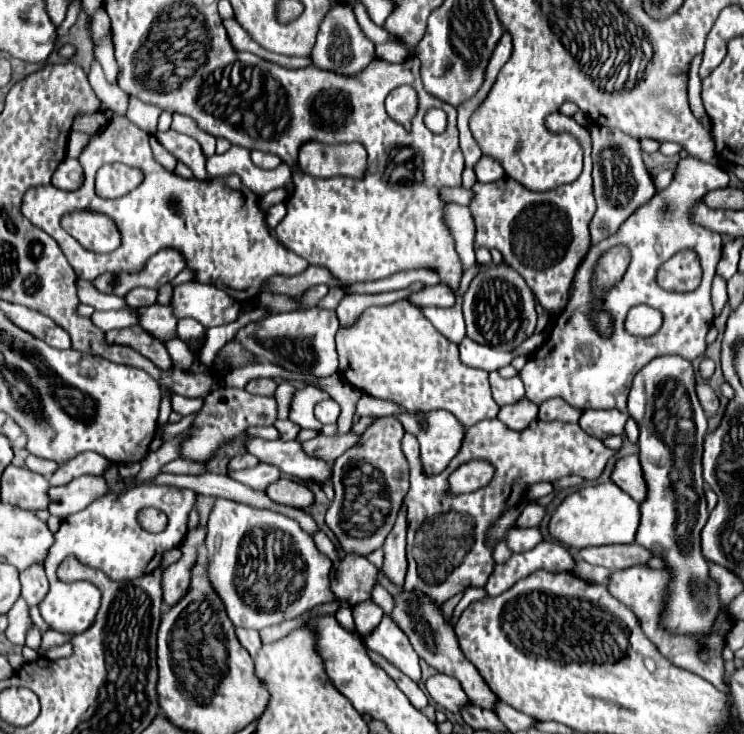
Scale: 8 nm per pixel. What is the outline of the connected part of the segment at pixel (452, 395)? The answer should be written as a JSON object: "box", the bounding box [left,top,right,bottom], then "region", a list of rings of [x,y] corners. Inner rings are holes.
{"box":[336,301,500,433],"region":[[[396,301],[390,305],[378,305],[368,307],[356,325],[350,329],[340,329],[336,335],[336,347],[340,355],[340,375],[354,385],[356,389],[362,389],[364,393],[370,393],[380,399],[388,399],[402,409],[416,413],[416,411],[432,411],[432,409],[446,409],[450,411],[460,425],[464,427],[464,433],[468,433],[470,427],[474,427],[478,421],[492,419],[498,415],[500,407],[494,401],[490,393],[488,383],[488,371],[484,369],[470,369],[460,363],[458,359],[458,347],[450,343],[444,335],[436,331],[436,327],[424,317],[422,309],[410,301]]]}

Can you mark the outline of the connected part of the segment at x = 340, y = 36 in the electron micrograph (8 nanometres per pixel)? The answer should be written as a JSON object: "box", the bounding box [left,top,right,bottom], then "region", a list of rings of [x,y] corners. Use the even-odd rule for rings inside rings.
{"box":[312,1,376,75],"region":[[[332,1],[330,13],[326,13],[326,17],[322,19],[322,25],[318,27],[312,63],[320,69],[336,71],[336,73],[342,73],[342,75],[352,75],[356,71],[362,71],[374,57],[376,57],[374,43],[364,35],[362,27],[358,25],[352,5],[350,3],[338,5],[338,1]]]}

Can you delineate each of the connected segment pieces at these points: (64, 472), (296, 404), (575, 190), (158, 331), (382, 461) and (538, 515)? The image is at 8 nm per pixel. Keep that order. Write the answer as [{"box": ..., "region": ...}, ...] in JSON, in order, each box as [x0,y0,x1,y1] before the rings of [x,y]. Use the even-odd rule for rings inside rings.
[{"box":[50,453,110,487],"region":[[[80,453],[78,457],[60,465],[60,469],[50,477],[50,483],[54,487],[56,485],[68,485],[72,479],[86,475],[90,471],[104,471],[108,465],[110,465],[110,461],[106,461],[98,453]]]},{"box":[290,385,328,431],"region":[[[312,385],[296,391],[296,395],[292,399],[292,405],[290,405],[290,421],[300,425],[302,429],[320,431],[322,425],[314,417],[314,405],[320,403],[322,399],[326,399],[326,397],[328,397],[326,391],[322,391],[318,387],[312,387]]]},{"box":[470,113,596,315],"region":[[[552,113],[546,119],[550,131],[572,133],[584,149],[584,171],[582,175],[564,187],[534,193],[512,179],[500,179],[496,183],[474,183],[474,197],[470,201],[470,213],[476,223],[474,247],[498,249],[504,255],[506,265],[522,275],[538,303],[552,315],[558,315],[566,305],[566,293],[570,281],[590,247],[588,223],[596,211],[592,195],[592,141],[586,127],[578,125],[572,117]],[[528,247],[528,249],[526,249]]]},{"box":[138,303,176,341],"region":[[[154,303],[150,307],[138,309],[138,313],[140,313],[140,325],[148,333],[158,337],[160,341],[176,337],[176,319],[172,315],[172,307],[170,305]]]},{"box":[326,417,408,555],"region":[[[380,417],[362,433],[358,445],[334,461],[332,485],[336,497],[326,513],[326,523],[346,553],[368,555],[380,549],[396,521],[398,509],[408,493],[408,461],[402,453],[402,437],[404,429],[398,419]],[[376,471],[380,475],[376,475]]]},{"box":[518,503,544,527],"region":[[[530,503],[530,505],[520,513],[520,517],[518,517],[518,527],[536,527],[536,525],[542,521],[542,517],[544,517],[544,507]]]}]

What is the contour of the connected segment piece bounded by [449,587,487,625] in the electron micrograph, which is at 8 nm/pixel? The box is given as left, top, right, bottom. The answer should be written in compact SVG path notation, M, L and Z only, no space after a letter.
M470 587L466 589L462 599L454 609L452 617L449 620L450 623L452 623L452 625L455 625L463 610L466 609L471 602L481 600L486 596L487 596L487 593L485 589L482 587L479 587L479 588Z

